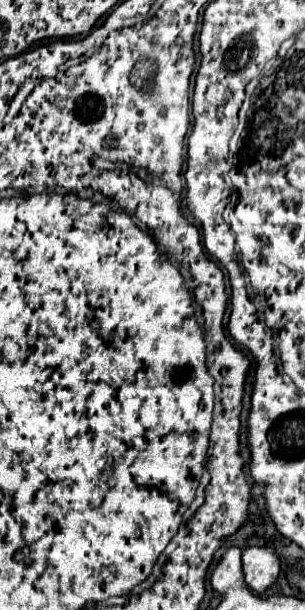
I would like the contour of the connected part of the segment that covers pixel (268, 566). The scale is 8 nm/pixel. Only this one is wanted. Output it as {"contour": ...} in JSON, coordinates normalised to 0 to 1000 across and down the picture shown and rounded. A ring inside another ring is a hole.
{"contour":[[[869,898],[797,902],[797,938],[803,954],[830,970],[862,970],[915,944],[915,915]]]}

